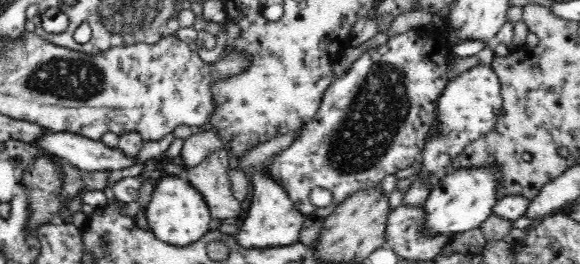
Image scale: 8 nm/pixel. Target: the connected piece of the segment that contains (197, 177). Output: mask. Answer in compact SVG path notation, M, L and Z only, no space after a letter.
M226 149L216 150L185 174L185 178L206 199L212 218L236 221L242 217L241 202L234 196L228 175L234 163Z

